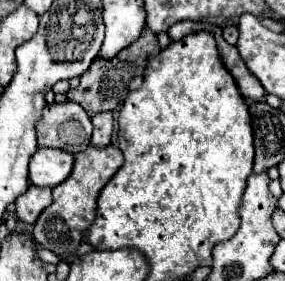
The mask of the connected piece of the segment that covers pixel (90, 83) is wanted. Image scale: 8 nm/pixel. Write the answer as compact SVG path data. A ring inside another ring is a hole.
M146 27L142 31L140 39L136 43L132 43L130 47L126 47L124 51L120 51L120 55L116 55L112 59L98 57L90 65L90 69L80 77L80 85L76 89L70 89L66 95L68 95L70 101L80 103L90 117L94 117L94 115L98 115L102 111L114 111L118 105L124 103L124 99L128 97L130 91L134 91L134 89L138 89L142 85L142 77L144 77L144 67L146 67L148 55L156 55L156 53L160 53L158 39Z

